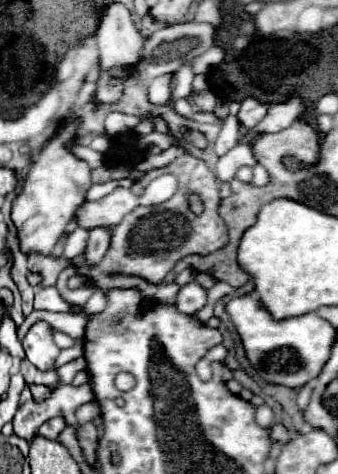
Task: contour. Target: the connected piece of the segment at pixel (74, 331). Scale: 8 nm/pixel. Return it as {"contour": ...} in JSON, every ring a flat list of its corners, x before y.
{"contour":[[33,310,25,322,17,328,17,336,21,340,21,334,25,334,25,330,29,330,29,326,37,320,45,320,49,322,57,332,65,332,71,338,81,338,81,334,85,332,85,318,81,318,79,314,73,312,49,312,49,310]]}

